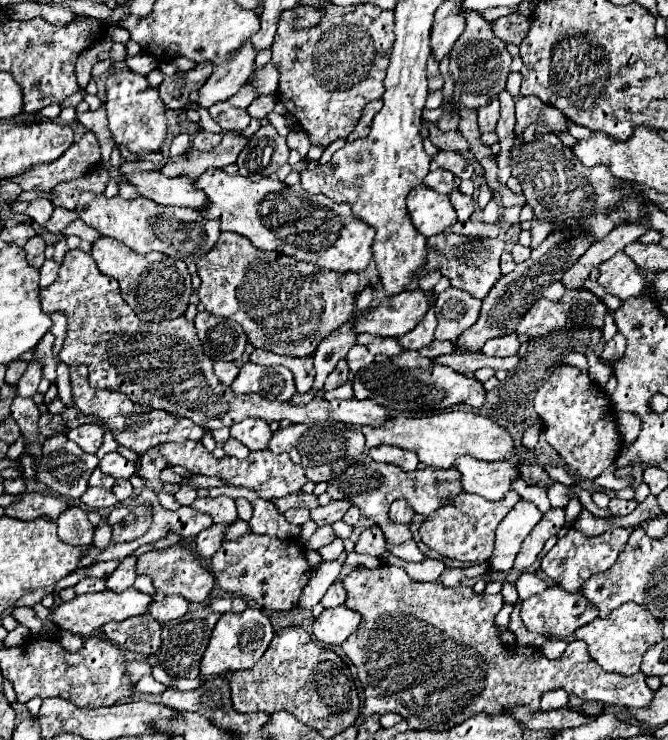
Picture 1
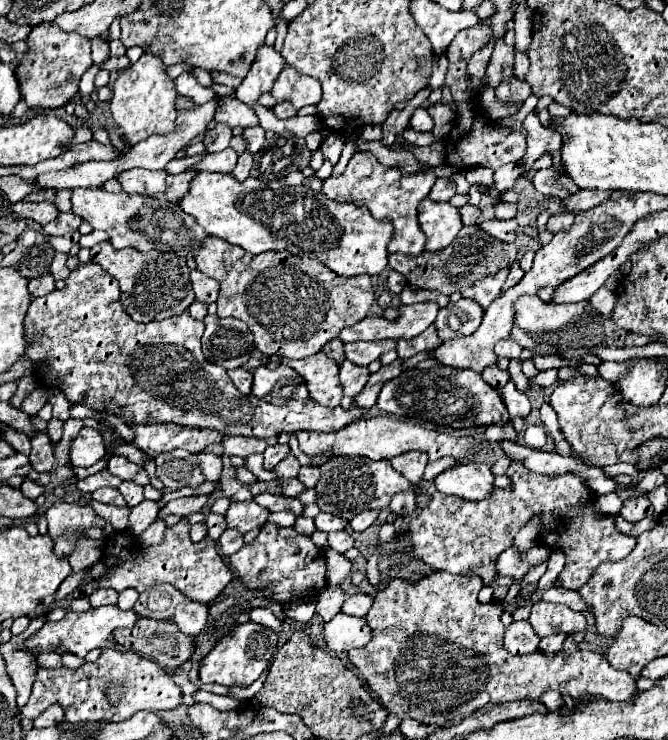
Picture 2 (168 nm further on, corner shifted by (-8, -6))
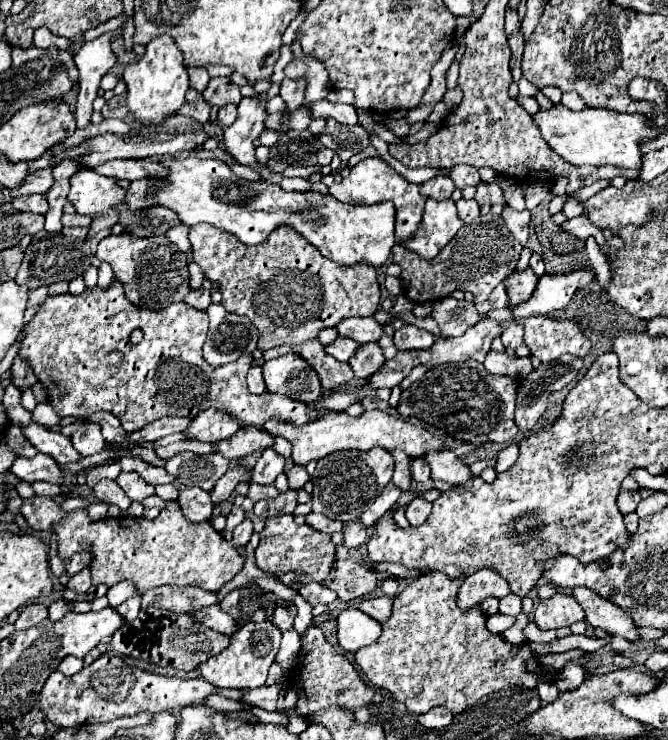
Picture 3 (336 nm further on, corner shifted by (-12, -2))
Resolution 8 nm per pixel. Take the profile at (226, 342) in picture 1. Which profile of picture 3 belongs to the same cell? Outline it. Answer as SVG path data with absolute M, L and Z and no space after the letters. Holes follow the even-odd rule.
M210 304L206 312L210 330L204 342L204 360L208 364L222 366L256 350L258 330L246 316L232 314L222 304Z

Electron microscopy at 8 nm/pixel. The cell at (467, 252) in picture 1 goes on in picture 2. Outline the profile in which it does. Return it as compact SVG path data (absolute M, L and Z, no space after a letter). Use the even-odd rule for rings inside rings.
M464 226L456 240L440 252L422 252L420 256L388 254L388 266L400 272L410 286L438 290L442 294L460 292L464 298L476 300L482 308L488 308L500 294L504 280L510 272L510 264L518 258L518 248L480 232L478 226Z

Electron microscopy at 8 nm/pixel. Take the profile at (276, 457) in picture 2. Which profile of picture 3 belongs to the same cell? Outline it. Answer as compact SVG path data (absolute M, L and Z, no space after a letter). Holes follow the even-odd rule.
M266 448L254 466L252 480L256 484L274 484L276 476L284 472L284 456L276 454L272 448Z

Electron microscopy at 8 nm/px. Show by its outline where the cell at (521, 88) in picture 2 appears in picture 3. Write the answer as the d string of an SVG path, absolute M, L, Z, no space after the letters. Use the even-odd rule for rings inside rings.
M514 30L512 36L508 36L508 44L510 44L510 50L512 50L512 60L510 60L510 68L512 68L512 76L514 76L514 82L518 82L522 78L522 70L520 70L520 60L522 60L522 52L524 52L524 36L518 30Z

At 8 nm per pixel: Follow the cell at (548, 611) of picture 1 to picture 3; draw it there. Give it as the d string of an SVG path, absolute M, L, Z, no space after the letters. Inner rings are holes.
M558 592L556 596L548 600L540 600L540 604L532 612L532 622L540 630L552 630L552 628L564 628L572 626L574 622L584 620L582 606L568 594Z

